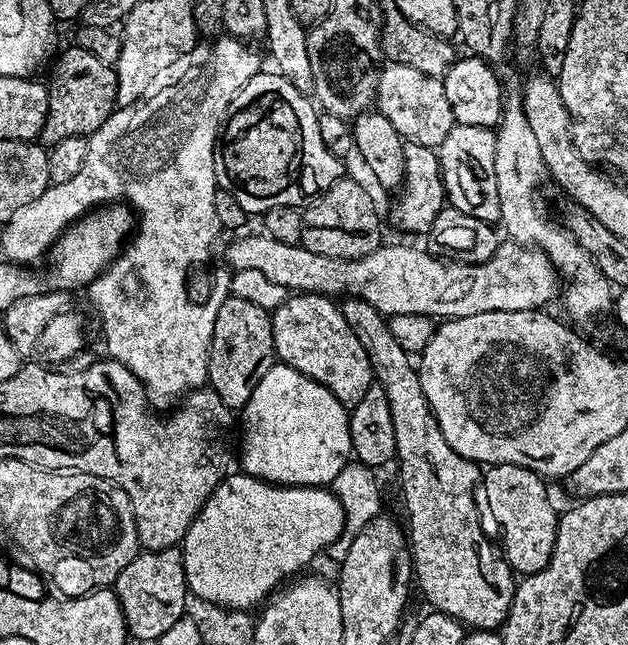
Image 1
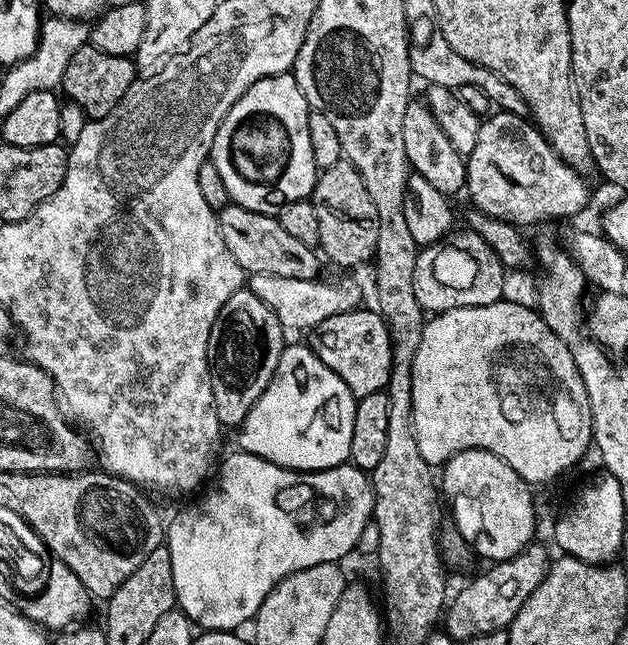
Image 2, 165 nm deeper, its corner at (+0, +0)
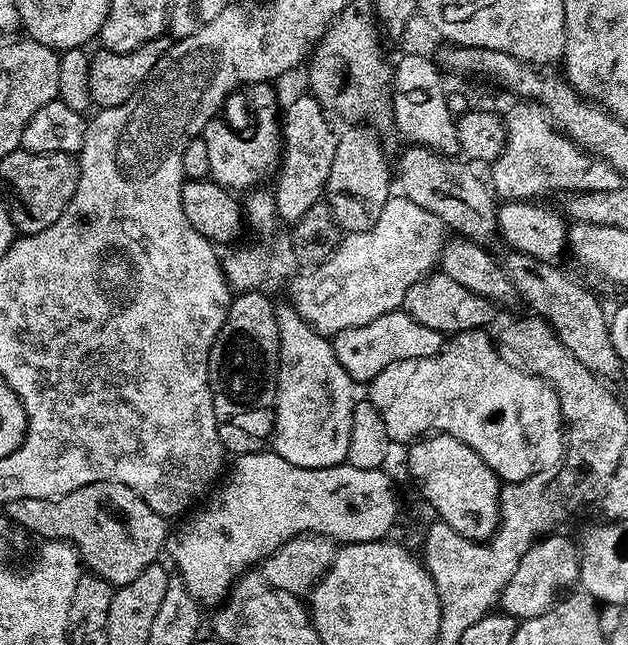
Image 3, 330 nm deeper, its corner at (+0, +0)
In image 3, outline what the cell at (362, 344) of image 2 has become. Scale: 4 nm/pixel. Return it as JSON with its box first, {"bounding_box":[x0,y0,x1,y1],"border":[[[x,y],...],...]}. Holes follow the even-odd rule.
{"bounding_box":[331,310,446,382],"border":[[[397,310],[382,314],[382,318],[374,318],[374,322],[366,322],[366,326],[354,326],[350,330],[342,330],[331,337],[331,341],[334,354],[338,358],[342,370],[346,370],[350,379],[354,382],[360,382],[360,380],[371,382],[378,374],[382,374],[382,370],[386,370],[386,366],[410,358],[426,358],[438,354],[446,343],[446,336],[445,333],[438,330],[430,330],[430,326],[422,326],[422,322],[415,320],[409,312]]]}

